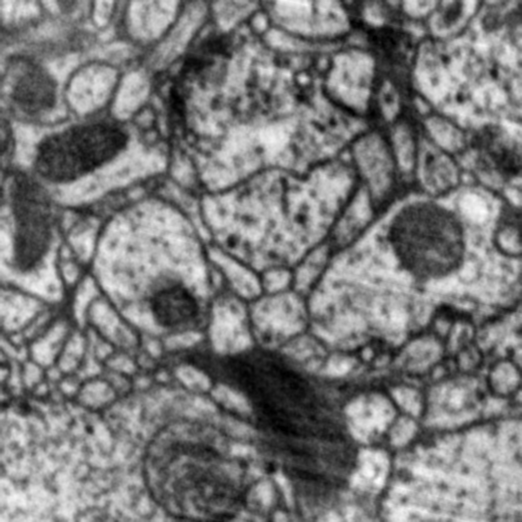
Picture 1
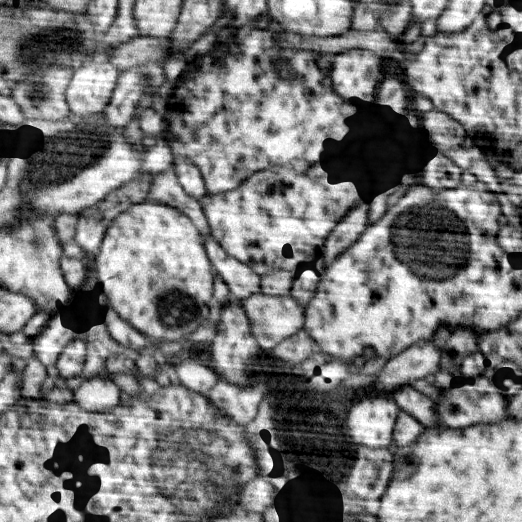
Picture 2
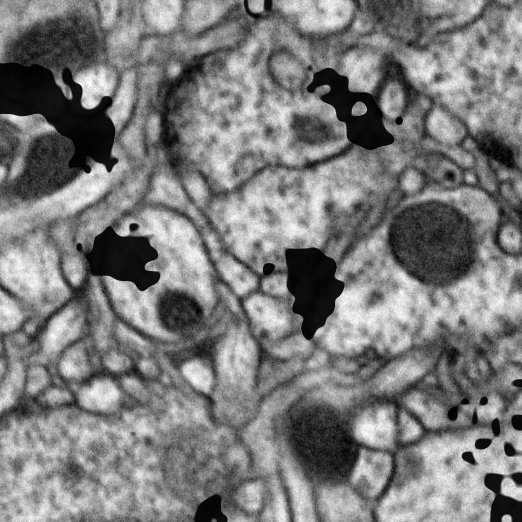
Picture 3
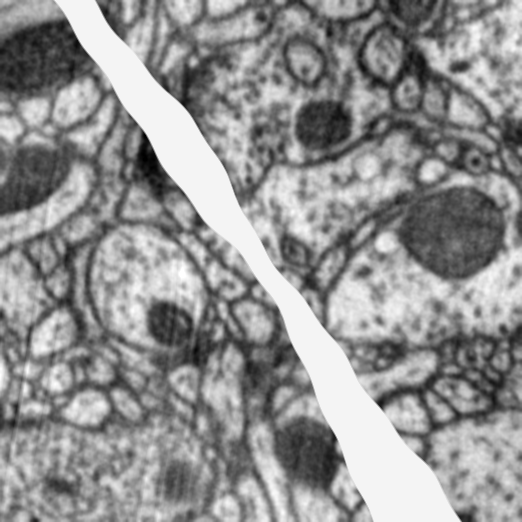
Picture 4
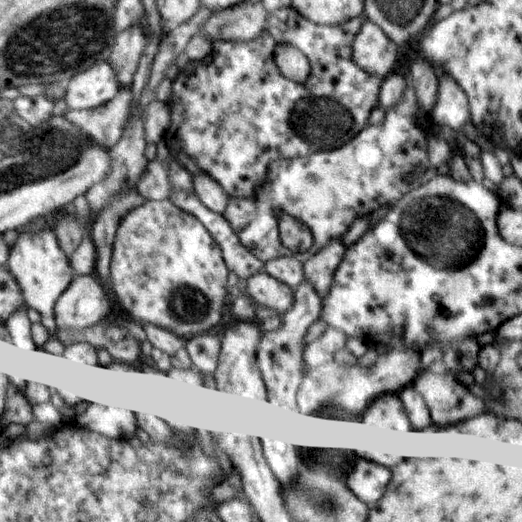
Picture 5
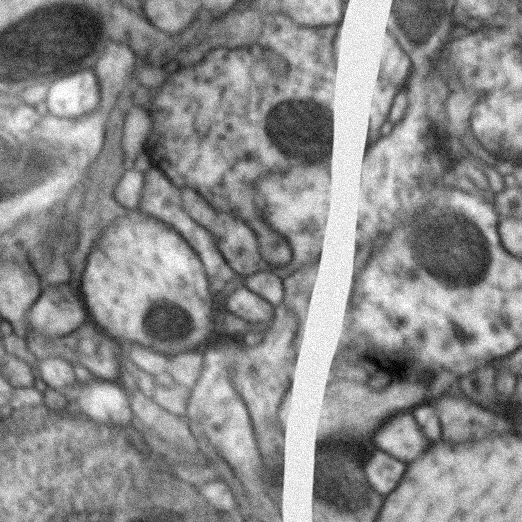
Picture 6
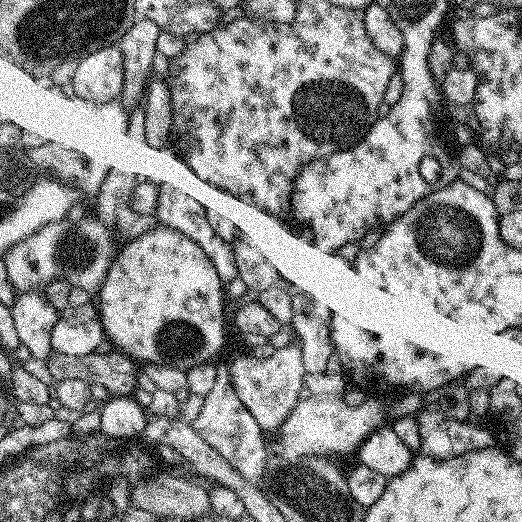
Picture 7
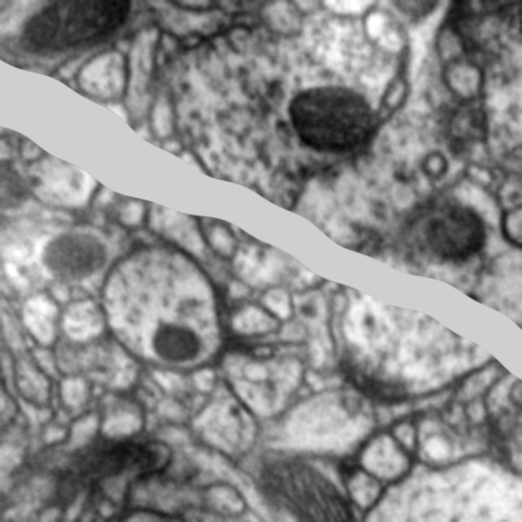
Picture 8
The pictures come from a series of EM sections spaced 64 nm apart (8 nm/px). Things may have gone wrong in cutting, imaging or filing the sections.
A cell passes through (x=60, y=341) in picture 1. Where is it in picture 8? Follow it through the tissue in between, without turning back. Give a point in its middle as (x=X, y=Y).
(x=85, y=320)

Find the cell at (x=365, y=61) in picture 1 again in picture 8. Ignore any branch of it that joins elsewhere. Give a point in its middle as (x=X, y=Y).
(x=380, y=27)

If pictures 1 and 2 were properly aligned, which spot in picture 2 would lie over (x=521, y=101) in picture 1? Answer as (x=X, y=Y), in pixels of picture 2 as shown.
(x=521, y=101)

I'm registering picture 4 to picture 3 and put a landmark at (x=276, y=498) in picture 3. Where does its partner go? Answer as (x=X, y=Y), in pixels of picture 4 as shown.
(x=257, y=509)

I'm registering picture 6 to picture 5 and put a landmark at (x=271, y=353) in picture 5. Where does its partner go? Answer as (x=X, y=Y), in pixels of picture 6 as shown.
(x=252, y=369)

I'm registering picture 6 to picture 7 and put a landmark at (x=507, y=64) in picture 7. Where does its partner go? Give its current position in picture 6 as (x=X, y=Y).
(x=509, y=83)

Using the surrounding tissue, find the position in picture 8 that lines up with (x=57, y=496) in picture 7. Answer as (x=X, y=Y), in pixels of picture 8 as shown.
(x=53, y=503)

